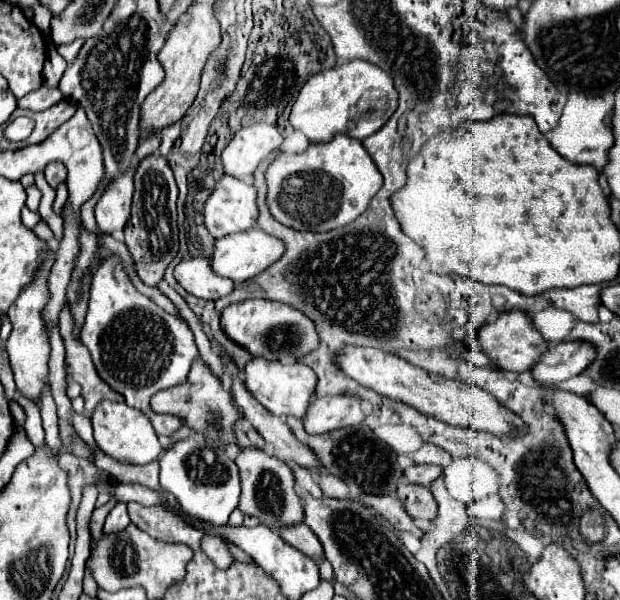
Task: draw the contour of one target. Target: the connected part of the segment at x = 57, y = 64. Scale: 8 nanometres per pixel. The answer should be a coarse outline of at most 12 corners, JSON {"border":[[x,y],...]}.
{"border":[[49,44],[47,66],[43,68],[45,84],[59,86],[67,62]]}

